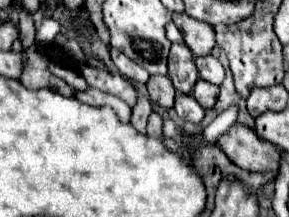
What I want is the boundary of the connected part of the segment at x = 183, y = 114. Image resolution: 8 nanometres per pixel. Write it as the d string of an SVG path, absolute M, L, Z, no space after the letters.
M177 94L175 96L173 110L177 112L179 118L189 120L189 122L195 122L195 124L201 122L203 120L203 114L205 114L205 110L197 104L197 100L191 94Z

